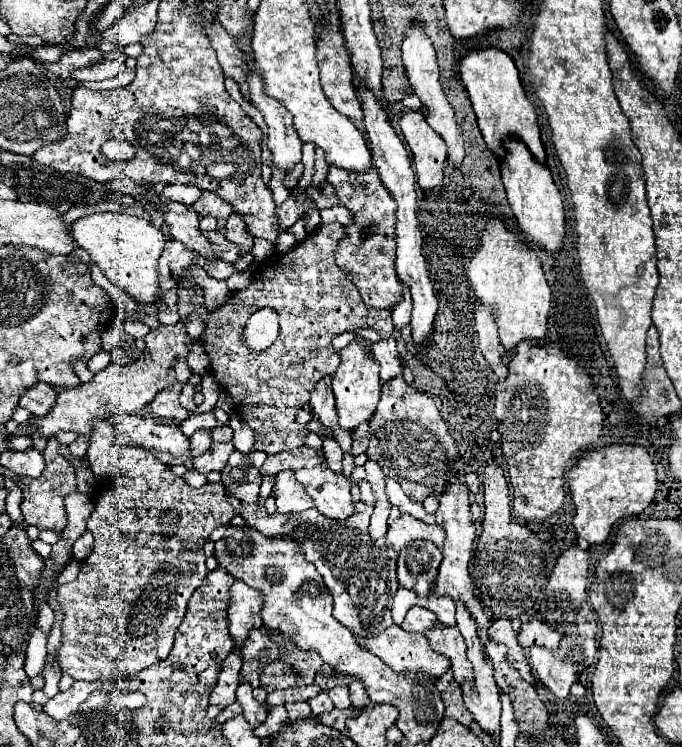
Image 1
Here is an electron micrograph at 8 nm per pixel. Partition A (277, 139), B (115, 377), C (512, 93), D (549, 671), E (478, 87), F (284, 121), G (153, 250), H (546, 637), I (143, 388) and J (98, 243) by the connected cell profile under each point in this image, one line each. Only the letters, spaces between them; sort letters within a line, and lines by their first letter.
A F
B I
C E
D
G J
H

